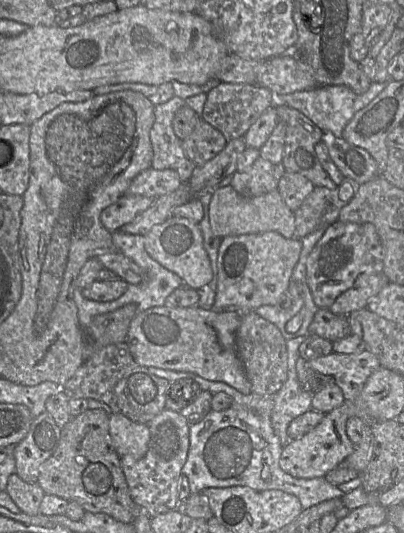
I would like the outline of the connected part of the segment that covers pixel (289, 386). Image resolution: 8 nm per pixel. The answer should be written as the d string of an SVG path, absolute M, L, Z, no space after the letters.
M303 335L287 341L288 378L283 387L273 395L271 423L283 446L292 440L287 433L290 422L312 409L315 392L303 390L296 371L296 362L298 360L305 362L299 349L308 337Z

